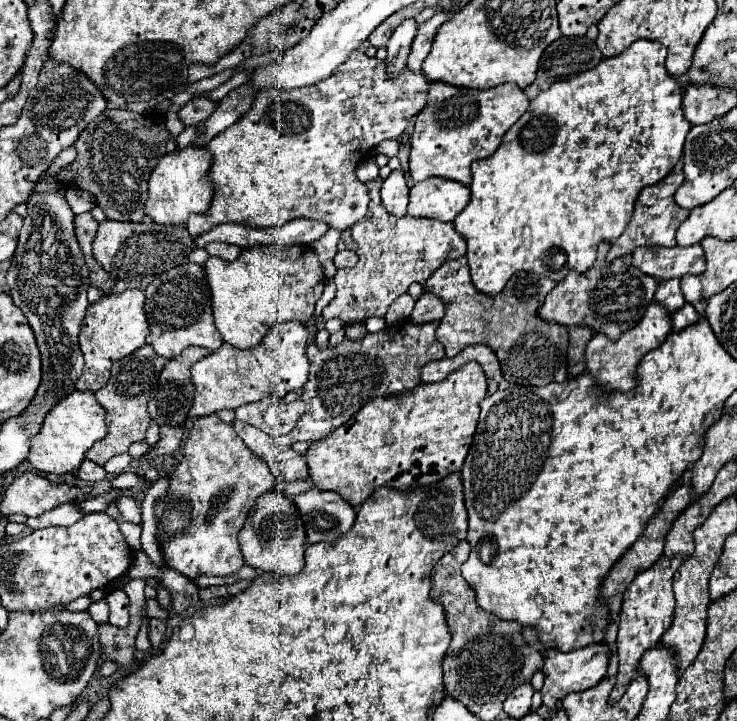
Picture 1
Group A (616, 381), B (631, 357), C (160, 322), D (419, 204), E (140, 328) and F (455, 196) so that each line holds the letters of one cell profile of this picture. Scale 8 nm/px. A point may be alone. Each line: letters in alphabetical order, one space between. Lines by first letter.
A B
C
D F
E

